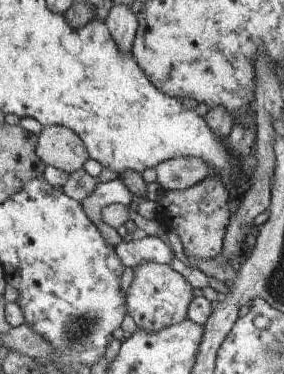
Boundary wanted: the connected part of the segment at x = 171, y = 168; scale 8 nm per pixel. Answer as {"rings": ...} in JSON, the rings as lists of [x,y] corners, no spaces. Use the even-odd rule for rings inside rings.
{"rings":[[[174,157],[155,166],[155,175],[162,190],[184,190],[209,174],[209,166],[200,158]]]}

